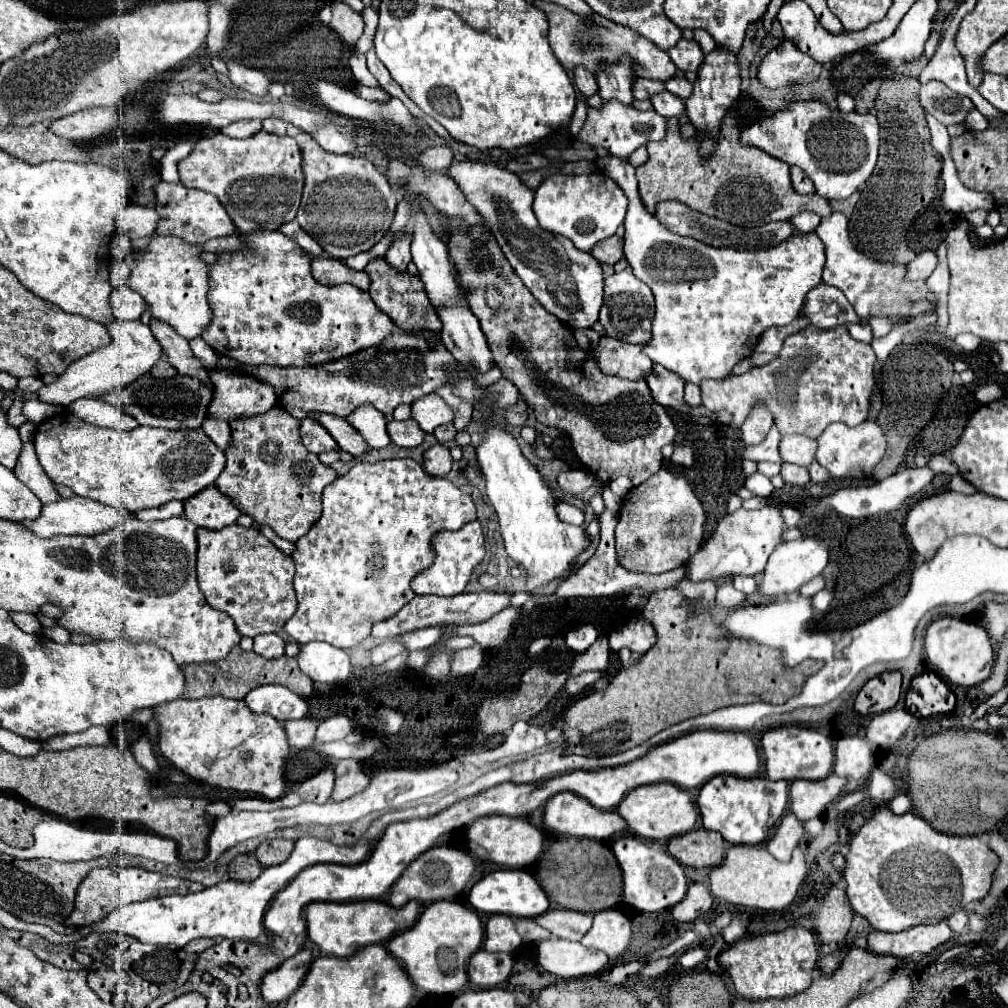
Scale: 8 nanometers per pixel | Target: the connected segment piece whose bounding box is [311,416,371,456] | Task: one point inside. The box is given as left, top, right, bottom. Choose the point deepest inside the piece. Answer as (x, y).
(345, 435)

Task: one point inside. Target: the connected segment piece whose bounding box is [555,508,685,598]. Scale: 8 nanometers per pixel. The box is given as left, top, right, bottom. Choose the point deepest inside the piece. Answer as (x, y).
(601, 575)

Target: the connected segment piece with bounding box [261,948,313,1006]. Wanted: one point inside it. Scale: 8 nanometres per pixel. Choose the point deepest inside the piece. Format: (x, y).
(279, 984)

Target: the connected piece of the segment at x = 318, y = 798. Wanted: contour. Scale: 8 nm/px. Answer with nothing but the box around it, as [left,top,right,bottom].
[279,770,333,808]

